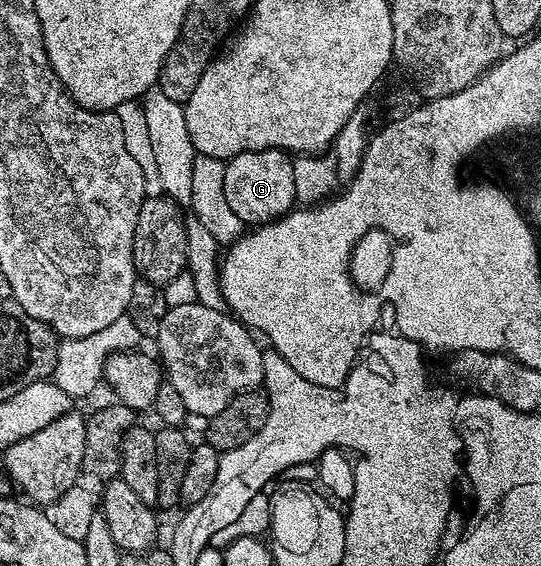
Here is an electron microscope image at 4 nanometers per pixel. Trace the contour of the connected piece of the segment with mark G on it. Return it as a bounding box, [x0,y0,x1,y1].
[223,147,297,225]

